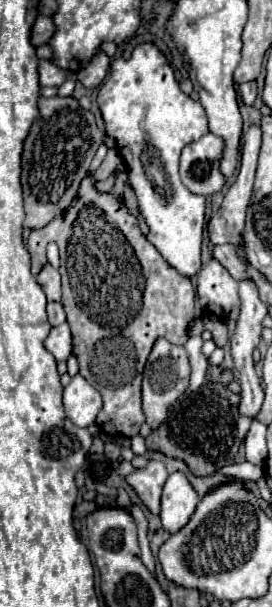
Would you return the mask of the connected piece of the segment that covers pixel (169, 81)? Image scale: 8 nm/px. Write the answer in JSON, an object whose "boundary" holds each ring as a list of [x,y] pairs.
{"boundary":[[[141,43],[131,57],[117,57],[109,77],[101,83],[97,103],[105,131],[117,141],[127,163],[129,183],[135,189],[139,211],[149,225],[147,239],[179,273],[193,277],[201,269],[201,237],[205,225],[205,197],[191,193],[179,179],[179,157],[187,143],[207,131],[205,109],[185,95],[167,57],[153,43]]]}

